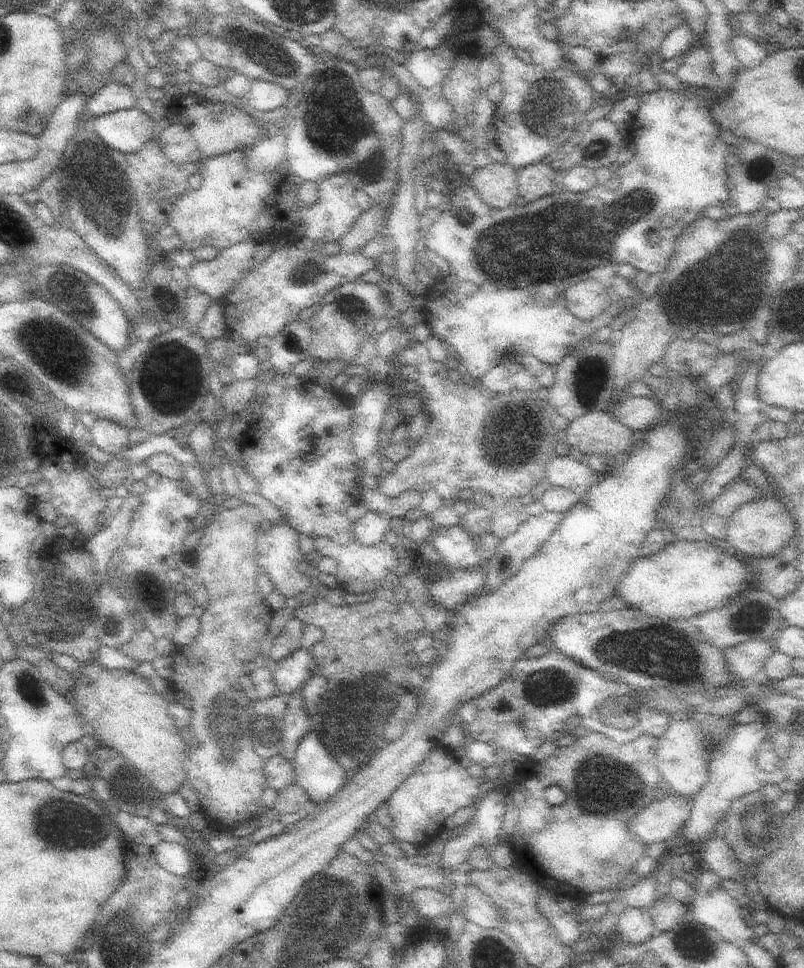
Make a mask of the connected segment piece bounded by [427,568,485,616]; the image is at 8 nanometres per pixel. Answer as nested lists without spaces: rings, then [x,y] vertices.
[[[485,568],[483,570],[451,570],[445,578],[429,582],[429,594],[437,608],[445,608],[451,616],[457,612],[467,600],[473,598],[473,592],[485,584]]]

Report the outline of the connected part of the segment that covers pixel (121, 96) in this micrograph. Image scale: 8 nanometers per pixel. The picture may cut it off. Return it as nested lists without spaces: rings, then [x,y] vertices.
[[[109,80],[93,98],[87,100],[87,106],[83,110],[85,114],[81,120],[85,126],[89,126],[91,120],[95,120],[101,114],[131,110],[131,108],[137,108],[137,104],[139,104],[139,100],[129,90],[129,86],[117,84],[115,80]]]

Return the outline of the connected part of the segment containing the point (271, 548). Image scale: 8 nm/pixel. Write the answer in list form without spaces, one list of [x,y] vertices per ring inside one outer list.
[[[279,520],[277,524],[271,524],[267,530],[257,530],[257,564],[263,574],[273,582],[273,588],[279,590],[285,598],[289,596],[303,596],[305,598],[305,588],[311,584],[309,576],[303,576],[299,572],[299,562],[305,560],[305,552],[299,548],[297,540],[299,532],[285,520]]]

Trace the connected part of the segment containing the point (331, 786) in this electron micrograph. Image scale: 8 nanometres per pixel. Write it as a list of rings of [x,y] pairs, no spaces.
[[[309,732],[297,746],[295,758],[295,784],[305,788],[315,806],[331,800],[347,782],[347,770],[323,746],[319,734]]]

